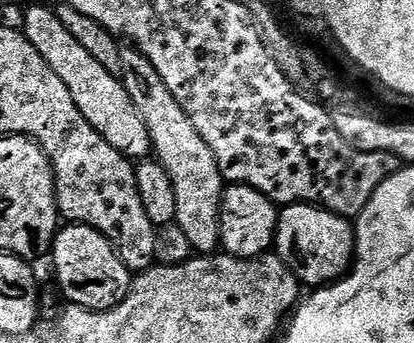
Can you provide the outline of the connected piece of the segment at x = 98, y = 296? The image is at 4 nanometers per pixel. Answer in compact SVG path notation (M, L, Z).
M66 225L54 236L52 260L54 271L58 274L58 283L62 286L62 295L67 304L86 307L90 311L111 311L118 303L123 303L130 292L132 272L124 265L124 261L114 251L114 247L99 231L81 225Z

